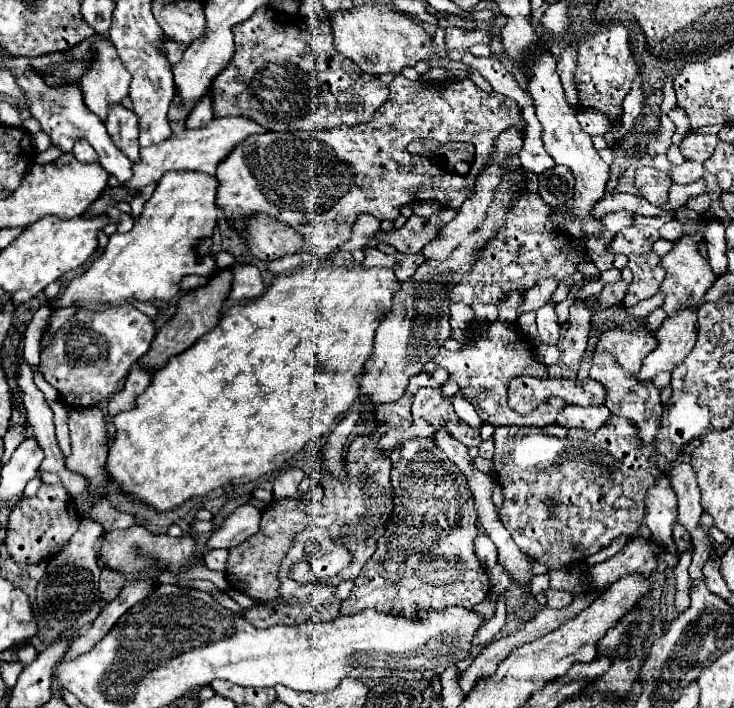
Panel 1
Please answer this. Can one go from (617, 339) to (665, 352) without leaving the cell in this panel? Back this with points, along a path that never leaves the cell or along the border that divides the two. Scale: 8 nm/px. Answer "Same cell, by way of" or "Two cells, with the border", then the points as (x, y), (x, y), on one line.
Two cells, with the border (637, 375), (639, 373), (639, 370), (641, 369), (643, 360), (653, 350), (655, 350), (656, 345), (658, 345), (658, 340), (655, 336), (655, 333)

